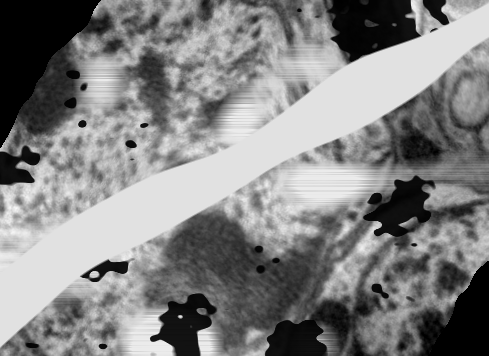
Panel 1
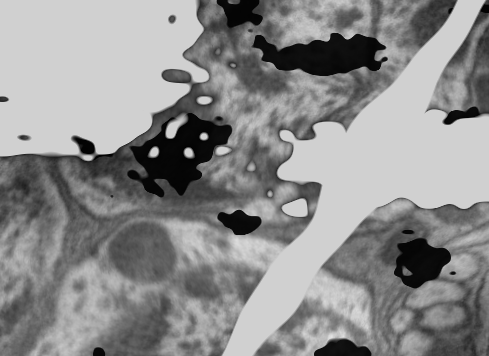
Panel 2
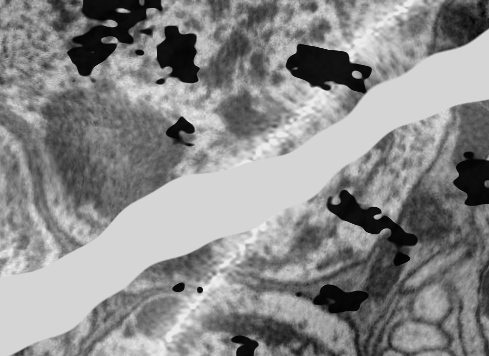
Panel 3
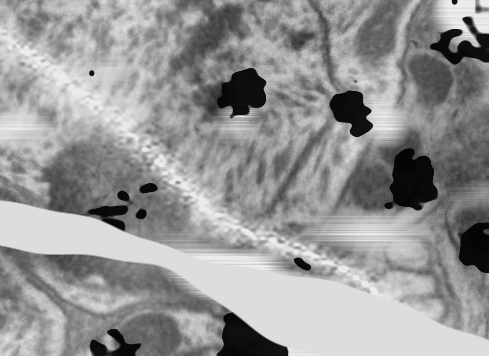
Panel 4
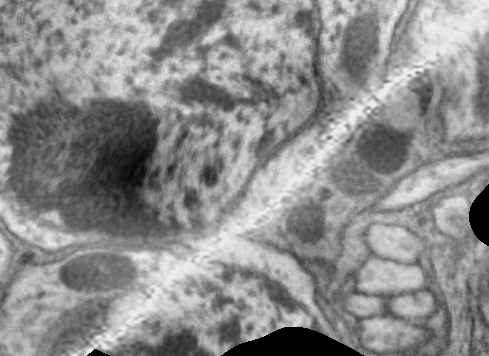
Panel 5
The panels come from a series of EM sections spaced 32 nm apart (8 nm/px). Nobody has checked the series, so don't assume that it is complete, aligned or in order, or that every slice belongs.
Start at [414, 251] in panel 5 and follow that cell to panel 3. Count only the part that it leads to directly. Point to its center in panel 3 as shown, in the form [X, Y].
[429, 302]

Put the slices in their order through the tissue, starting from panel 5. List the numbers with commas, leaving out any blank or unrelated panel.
5, 1, 4, 2, 3

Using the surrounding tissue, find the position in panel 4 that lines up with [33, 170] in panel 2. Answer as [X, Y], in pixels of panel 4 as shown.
[15, 281]

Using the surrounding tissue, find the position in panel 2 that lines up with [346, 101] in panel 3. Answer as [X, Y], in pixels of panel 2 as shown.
[340, 86]

